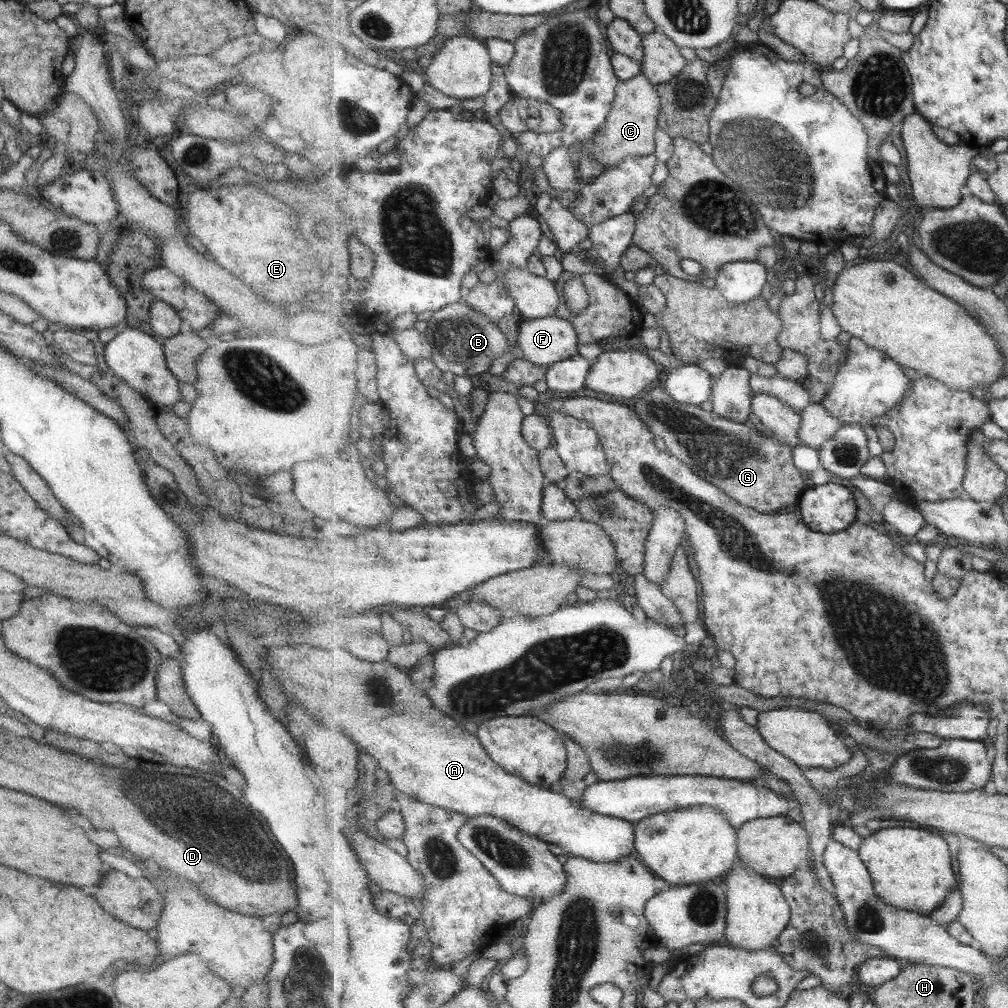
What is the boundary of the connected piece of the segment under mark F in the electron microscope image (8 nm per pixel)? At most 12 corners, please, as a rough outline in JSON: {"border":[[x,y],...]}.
{"border":[[569,318],[529,319],[511,357],[541,366],[578,355]]}

